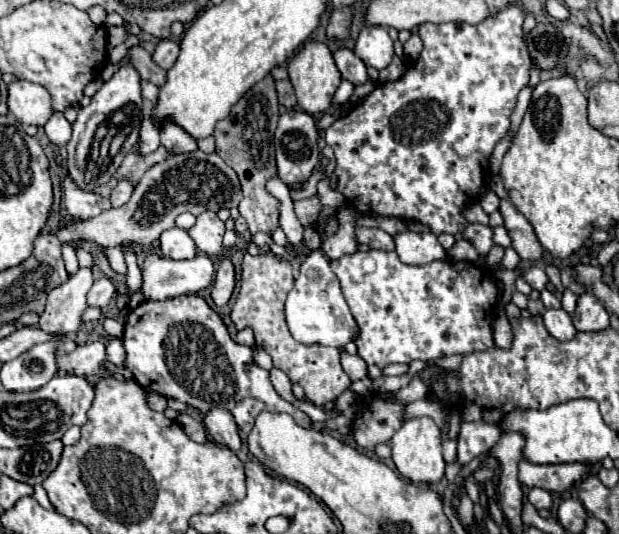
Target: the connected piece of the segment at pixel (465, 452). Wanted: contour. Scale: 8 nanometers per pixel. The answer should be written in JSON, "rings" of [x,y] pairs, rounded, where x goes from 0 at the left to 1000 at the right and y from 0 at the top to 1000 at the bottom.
{"rings":[[[750,790],[740,816],[740,865],[759,869],[769,854],[775,854],[775,846],[788,846],[808,816],[811,809],[805,798],[785,790]]]}

